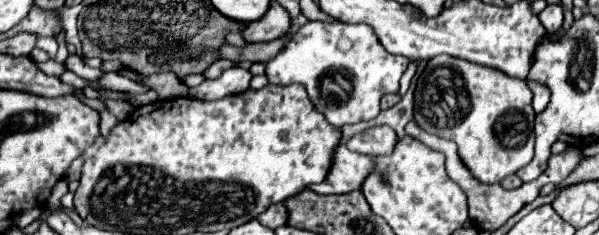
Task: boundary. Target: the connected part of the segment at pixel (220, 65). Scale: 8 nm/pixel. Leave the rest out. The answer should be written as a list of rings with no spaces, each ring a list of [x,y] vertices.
[[[216,60],[212,66],[208,66],[208,68],[202,72],[202,76],[204,76],[206,80],[216,80],[216,78],[220,78],[220,74],[222,74],[224,70],[228,70],[228,68],[232,68],[232,66],[236,66],[236,64],[230,62],[230,60]]]

